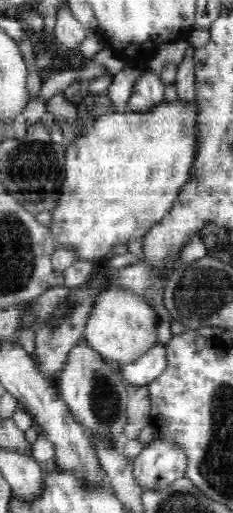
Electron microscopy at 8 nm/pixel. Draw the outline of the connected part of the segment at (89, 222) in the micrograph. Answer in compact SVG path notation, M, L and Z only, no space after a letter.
M182 101L167 102L156 106L156 108L146 112L136 112L125 110L123 113L110 113L106 115L100 115L98 120L94 122L94 126L86 132L86 136L82 136L80 140L74 140L70 144L68 150L63 150L65 158L63 162L64 170L64 194L59 194L58 206L54 208L54 220L52 220L52 234L56 234L52 240L56 240L58 244L66 246L66 249L72 249L79 259L90 259L100 264L100 256L111 252L114 244L128 243L130 240L139 240L146 236L147 232L150 232L151 227L156 222L160 222L162 217L171 208L171 204L174 203L175 196L178 195L179 188L187 182L187 178L190 175L191 164L193 163L195 154L195 106L194 102L184 103Z

